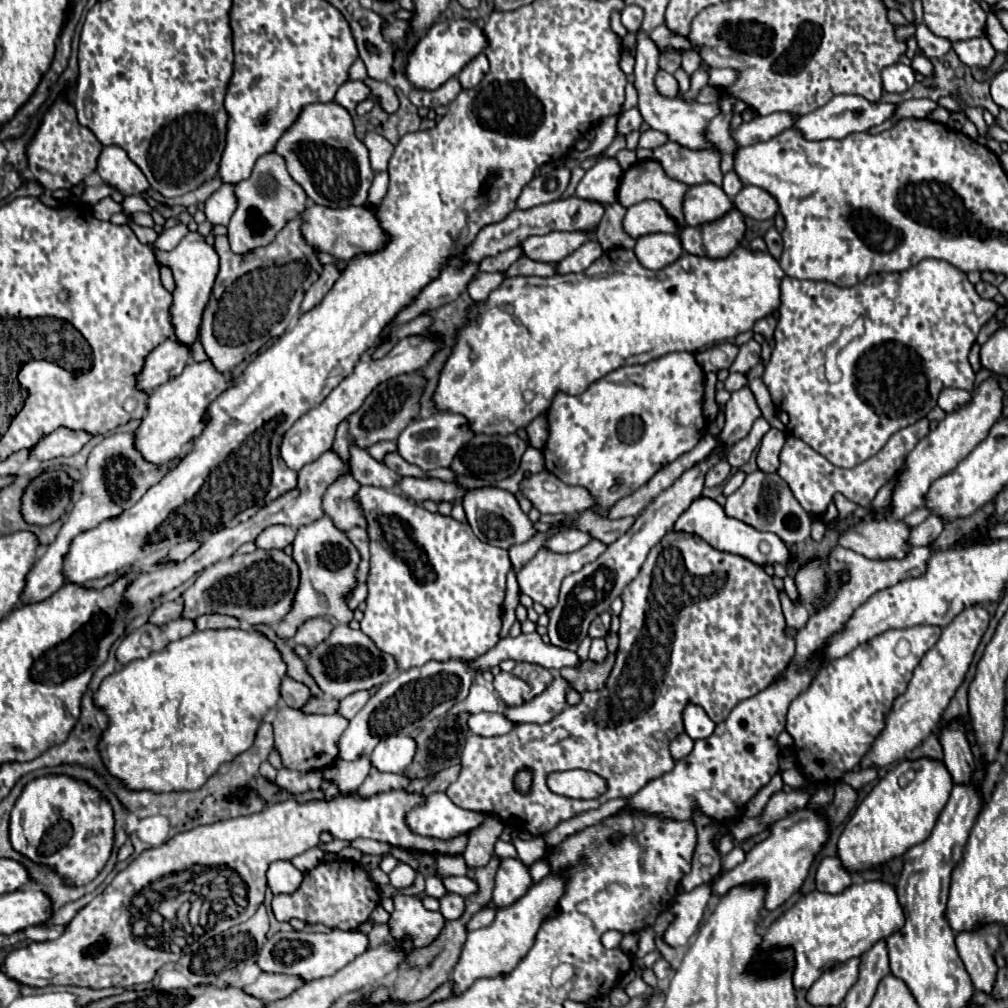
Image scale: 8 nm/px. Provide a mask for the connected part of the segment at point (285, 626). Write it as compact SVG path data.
M328 515L302 525L296 533L296 539L292 543L294 547L294 561L300 567L300 587L294 597L292 611L284 617L284 621L276 627L276 635L280 639L292 639L300 623L312 617L334 617L338 623L352 621L352 611L346 605L346 595L356 587L354 571L358 567L360 555L358 549L346 539L346 535L336 529Z

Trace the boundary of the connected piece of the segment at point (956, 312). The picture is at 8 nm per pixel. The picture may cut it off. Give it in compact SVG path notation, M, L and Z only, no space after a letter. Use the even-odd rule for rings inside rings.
M924 259L920 261L918 265L906 269L906 271L900 271L900 273L874 273L874 275L868 275L864 281L860 281L858 285L854 287L836 287L836 285L830 285L828 281L810 281L810 279L792 279L792 277L784 277L782 281L782 305L778 309L778 325L776 325L776 333L774 333L774 339L776 339L776 347L772 351L772 357L766 365L766 371L762 375L762 381L766 385L766 389L770 391L770 397L776 405L776 409L780 407L780 411L788 413L790 421L788 421L788 433L802 439L804 443L808 443L812 449L816 449L818 453L822 453L830 463L834 463L836 467L854 467L866 459L870 459L872 455L876 455L884 443L888 441L888 437L912 423L916 423L918 419L926 417L930 409L936 407L936 399L938 399L938 393L944 389L944 387L956 387L956 389L966 389L966 391L972 391L974 389L974 371L968 363L968 351L970 347L974 345L976 341L976 335L980 331L980 327L992 319L992 315L996 315L998 311L998 305L994 301L986 301L982 299L974 285L968 281L966 273L956 269L954 265L946 263L946 261L938 261L938 259ZM856 317L864 317L866 321L866 333L854 341L850 341L842 353L840 353L840 359L838 359L838 365L840 365L840 371L842 371L842 381L838 383L830 383L826 377L824 377L824 355L826 355L826 349L838 339L840 331L848 325L852 325L856 321Z

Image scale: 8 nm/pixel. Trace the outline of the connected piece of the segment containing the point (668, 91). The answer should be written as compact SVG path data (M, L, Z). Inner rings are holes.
M662 69L654 77L654 85L662 97L676 97L676 93L678 93L678 81Z

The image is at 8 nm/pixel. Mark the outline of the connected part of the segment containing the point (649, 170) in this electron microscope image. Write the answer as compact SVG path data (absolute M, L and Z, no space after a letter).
M636 161L630 169L622 173L622 181L618 187L618 203L622 207L630 207L646 199L658 201L682 229L682 201L686 191L688 187L676 179L670 179L656 161Z

